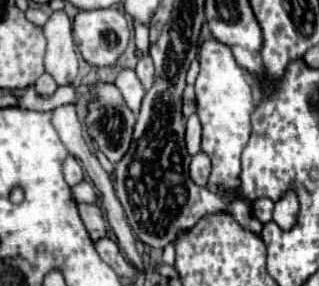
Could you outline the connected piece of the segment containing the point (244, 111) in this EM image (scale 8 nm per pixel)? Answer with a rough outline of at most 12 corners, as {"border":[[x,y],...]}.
{"border":[[229,45],[199,49],[195,81],[207,189],[239,187],[251,87]]}

